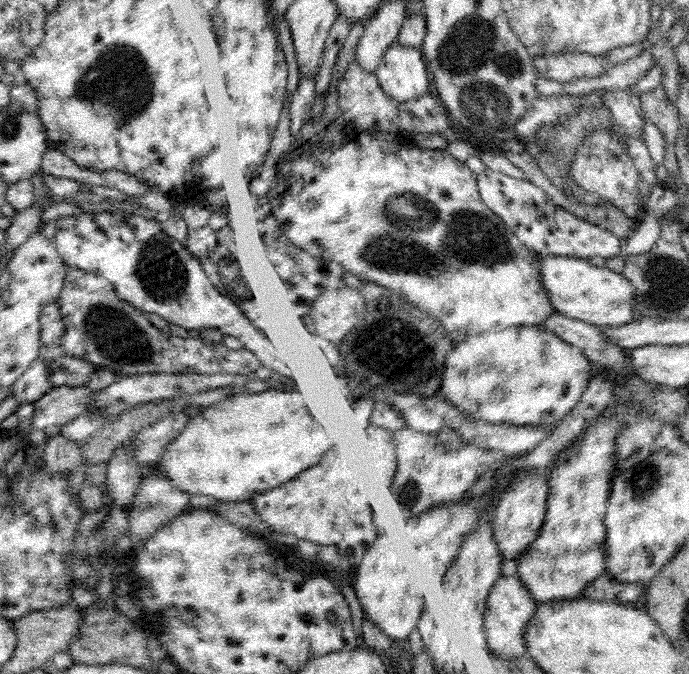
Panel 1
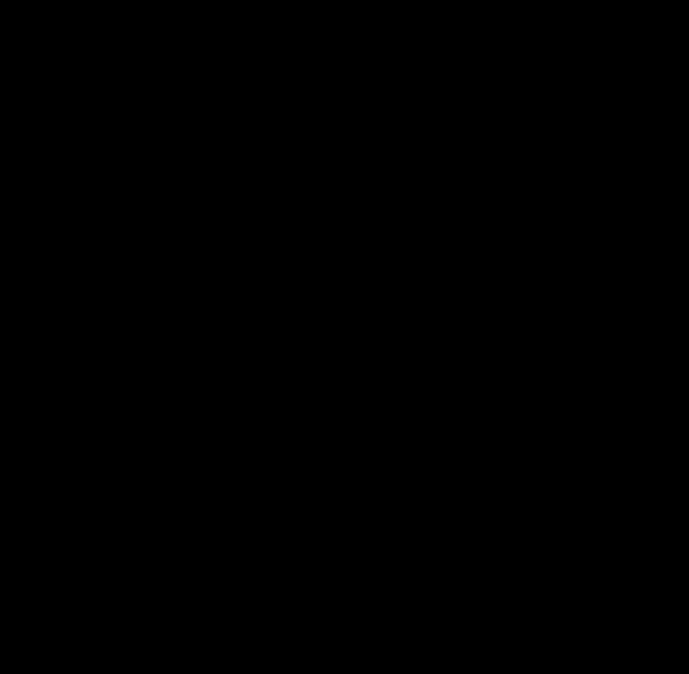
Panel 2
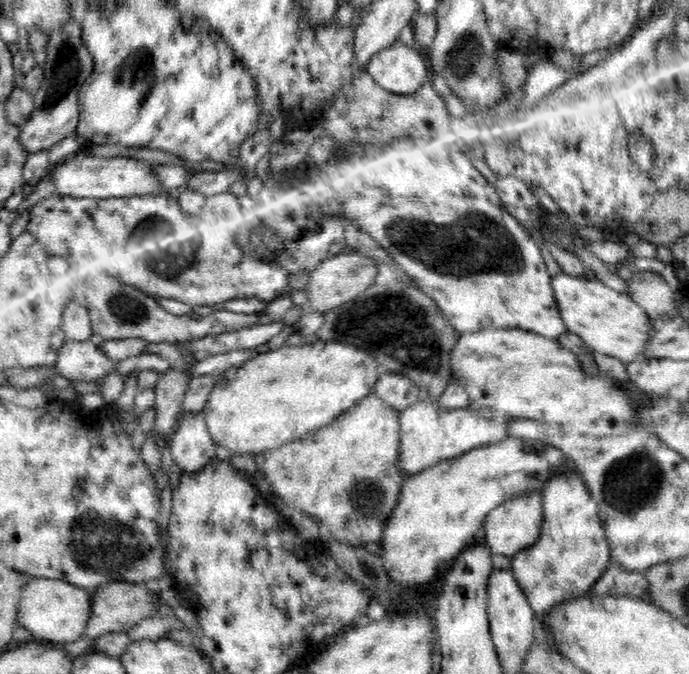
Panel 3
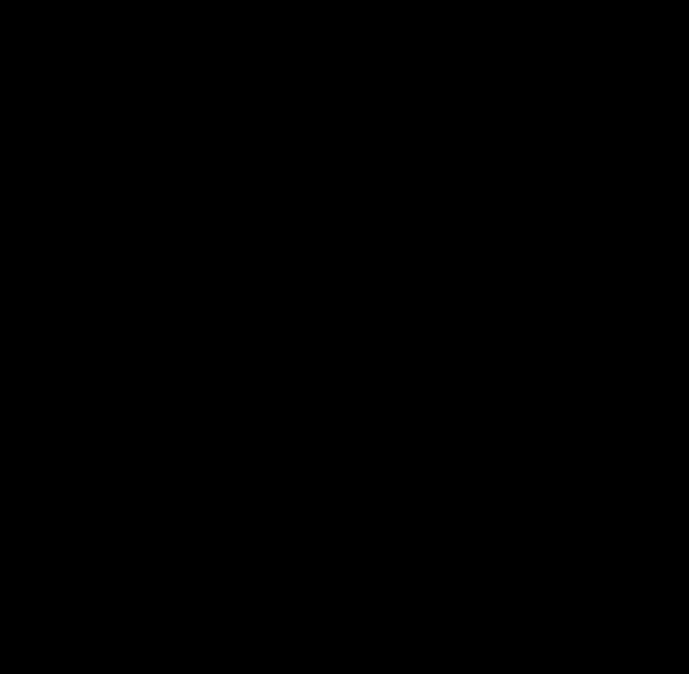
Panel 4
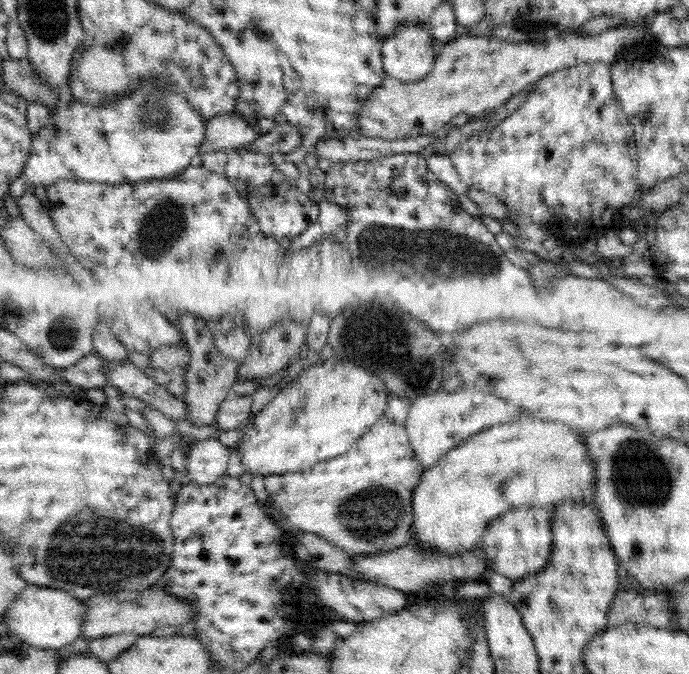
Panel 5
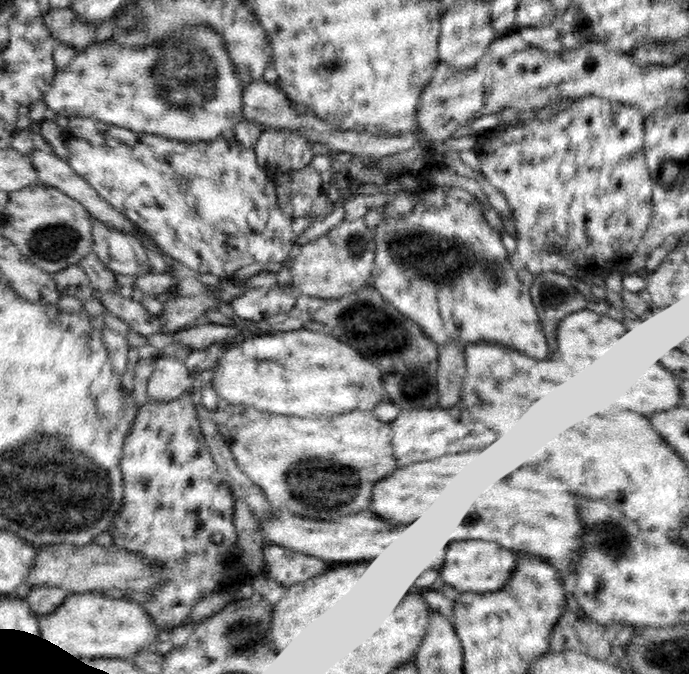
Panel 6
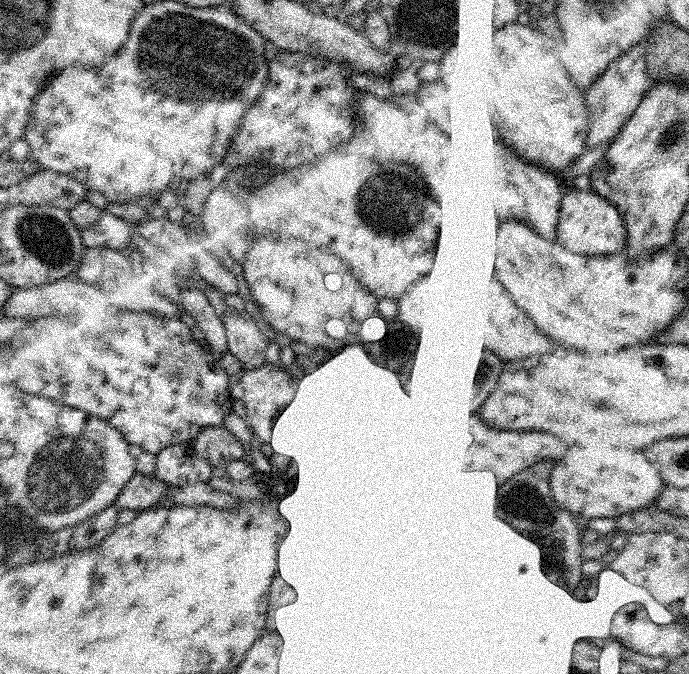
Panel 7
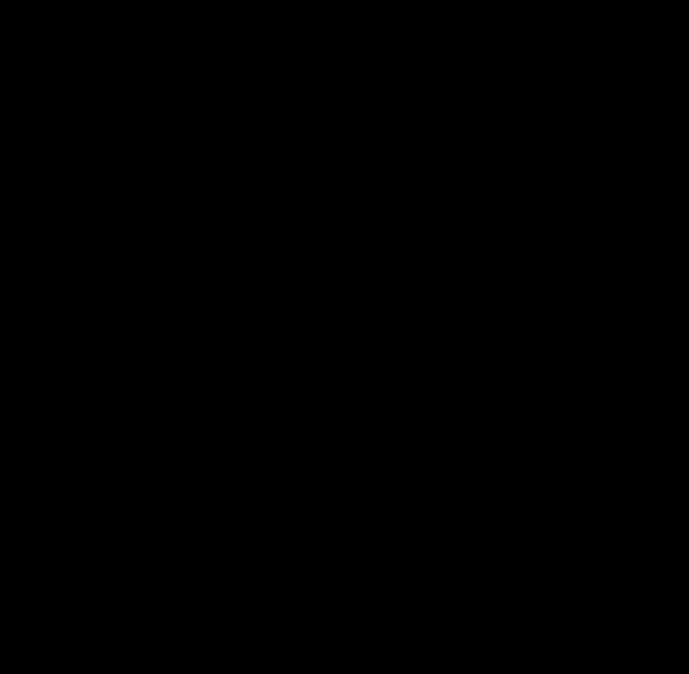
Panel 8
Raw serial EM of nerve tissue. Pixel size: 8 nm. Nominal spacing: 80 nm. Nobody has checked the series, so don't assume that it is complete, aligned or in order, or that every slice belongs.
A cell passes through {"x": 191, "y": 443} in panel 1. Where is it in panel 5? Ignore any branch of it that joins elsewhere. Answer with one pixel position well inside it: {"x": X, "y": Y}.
{"x": 323, "y": 417}

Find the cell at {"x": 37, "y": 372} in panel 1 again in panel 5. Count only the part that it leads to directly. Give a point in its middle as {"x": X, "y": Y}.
{"x": 129, "y": 380}

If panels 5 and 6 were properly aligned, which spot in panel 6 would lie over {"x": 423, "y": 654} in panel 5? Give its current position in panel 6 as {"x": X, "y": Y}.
{"x": 360, "y": 654}

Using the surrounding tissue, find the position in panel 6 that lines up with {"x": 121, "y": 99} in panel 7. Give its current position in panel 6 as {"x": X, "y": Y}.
{"x": 26, "y": 400}

